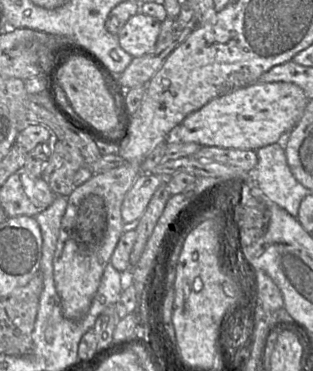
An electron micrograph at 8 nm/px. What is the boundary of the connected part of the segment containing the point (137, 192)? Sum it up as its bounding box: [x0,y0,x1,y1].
[121,175,166,224]

